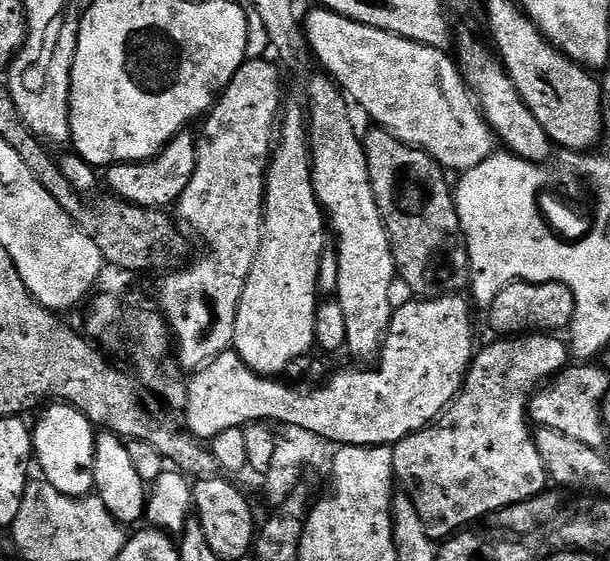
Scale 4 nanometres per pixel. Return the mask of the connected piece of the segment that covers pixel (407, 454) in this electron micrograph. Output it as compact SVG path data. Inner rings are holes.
M533 332L531 335L508 335L503 339L496 339L500 341L492 341L488 346L485 347L484 350L477 352L475 356L473 356L472 364L468 367L468 373L464 377L464 383L460 386L459 393L456 394L455 401L452 402L451 405L448 406L447 409L444 410L442 416L435 423L428 426L426 429L418 430L414 435L410 435L406 439L402 439L396 444L393 448L392 454L394 455L394 467L392 468L392 472L394 474L395 480L398 482L399 488L403 490L403 492L407 493L409 499L414 503L414 507L418 507L418 515L422 518L422 523L426 527L426 535L430 535L430 539L437 543L443 542L445 539L461 532L465 527L471 526L468 525L471 521L480 521L484 516L489 513L489 515L495 515L500 512L501 509L505 509L506 507L510 507L511 505L517 505L518 503L522 503L523 501L529 501L532 497L539 497L541 493L545 492L546 486L549 484L548 472L546 471L546 467L542 463L542 455L538 453L538 447L536 446L536 438L534 436L533 426L530 424L530 392L528 393L528 389L532 389L531 391L536 391L541 388L542 383L547 382L549 379L556 376L557 373L560 372L561 369L565 368L569 364L570 361L570 349L567 344L564 345L559 341L559 336L549 335L547 332Z

